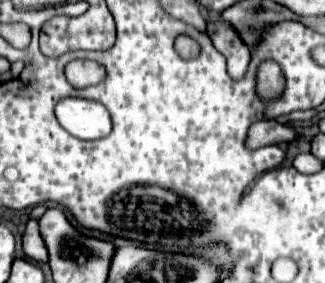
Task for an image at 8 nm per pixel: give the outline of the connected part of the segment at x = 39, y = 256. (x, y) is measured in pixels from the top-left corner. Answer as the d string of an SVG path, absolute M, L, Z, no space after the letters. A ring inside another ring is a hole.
M29 220L23 232L23 252L35 260L35 262L49 262L47 246L39 234L39 224L37 220Z

